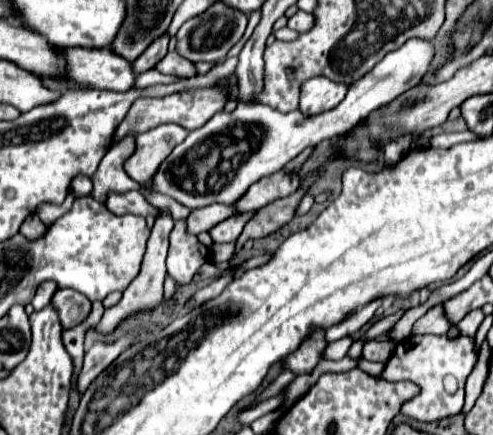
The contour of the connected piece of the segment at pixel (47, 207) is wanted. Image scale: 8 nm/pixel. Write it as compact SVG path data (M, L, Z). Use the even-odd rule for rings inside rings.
M69 193L61 205L54 205L52 203L44 203L36 209L38 217L44 221L44 225L52 225L52 221L56 221L60 215L67 213L73 205L75 196Z

